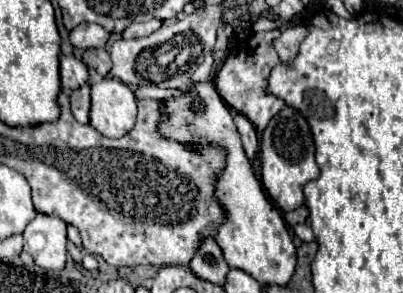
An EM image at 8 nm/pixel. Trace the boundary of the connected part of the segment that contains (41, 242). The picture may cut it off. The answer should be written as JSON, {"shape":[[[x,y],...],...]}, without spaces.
{"shape":[[[38,213],[36,219],[26,227],[24,231],[24,251],[28,251],[34,257],[34,263],[42,269],[52,269],[52,271],[62,271],[66,267],[66,223],[60,221],[58,217],[42,215]]]}

